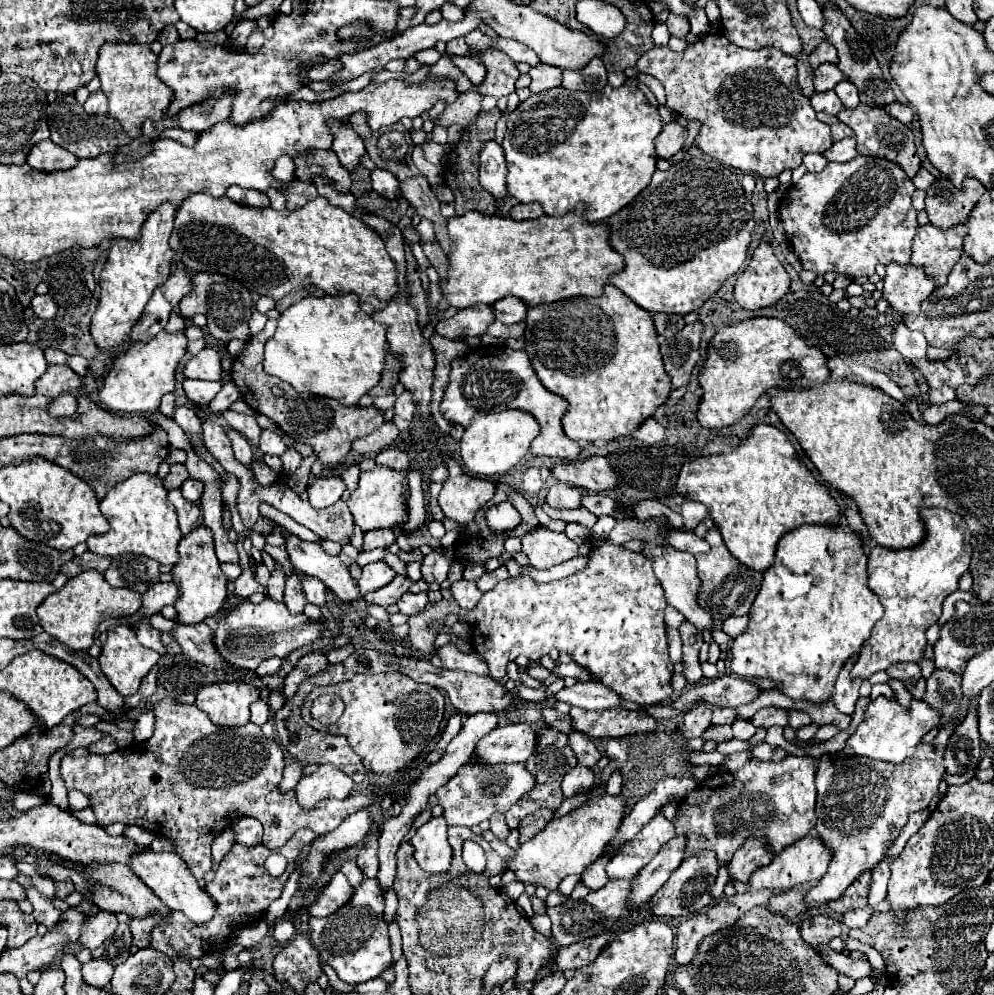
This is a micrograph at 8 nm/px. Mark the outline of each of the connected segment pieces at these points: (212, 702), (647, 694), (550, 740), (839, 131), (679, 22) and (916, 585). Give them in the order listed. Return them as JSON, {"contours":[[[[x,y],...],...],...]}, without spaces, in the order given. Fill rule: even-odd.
{"contours":[[[[214,683],[198,691],[194,705],[206,711],[216,725],[236,727],[250,721],[250,705],[260,697],[248,683]]],[[[608,541],[594,543],[588,555],[588,567],[572,577],[552,581],[552,583],[536,583],[530,577],[532,567],[522,567],[522,577],[500,581],[492,591],[484,593],[478,605],[472,611],[460,611],[456,601],[442,599],[440,603],[428,603],[426,611],[410,617],[410,635],[406,645],[414,651],[414,657],[428,659],[436,653],[434,637],[436,631],[428,629],[430,621],[444,621],[448,613],[456,613],[460,621],[472,625],[472,647],[474,651],[488,663],[490,673],[496,681],[506,677],[506,665],[514,661],[518,655],[526,655],[530,661],[538,661],[540,657],[548,655],[550,649],[568,651],[578,665],[588,669],[590,673],[598,675],[600,681],[622,699],[634,701],[638,705],[656,705],[656,703],[670,703],[672,701],[672,675],[674,665],[668,657],[668,637],[666,637],[666,623],[664,623],[664,589],[652,571],[650,559],[640,553],[632,553],[622,549],[620,545],[612,545]]],[[[542,727],[542,729],[538,729],[536,733],[538,733],[536,749],[534,749],[534,753],[528,757],[528,761],[524,763],[526,769],[528,769],[528,773],[532,773],[532,777],[536,779],[536,785],[534,785],[534,789],[528,791],[512,809],[506,811],[506,823],[508,823],[510,829],[516,829],[516,827],[520,825],[520,821],[522,821],[522,801],[524,801],[526,805],[530,805],[530,809],[550,809],[550,811],[556,811],[556,809],[562,805],[562,801],[564,801],[560,783],[562,783],[564,775],[566,775],[572,767],[576,767],[576,763],[578,763],[574,751],[572,751],[570,745],[568,745],[568,735],[564,735],[564,733],[560,733],[560,731],[552,729],[552,727]]],[[[818,113],[818,119],[830,125],[830,129],[832,129],[832,139],[834,139],[834,141],[840,141],[840,139],[844,139],[844,137],[852,137],[852,135],[854,135],[854,133],[852,133],[852,129],[850,129],[850,127],[846,127],[844,123],[840,123],[840,121],[838,121],[838,117],[834,117],[834,115]]],[[[670,13],[666,25],[668,25],[670,35],[674,35],[674,37],[684,39],[684,37],[690,33],[690,25],[688,25],[688,19],[686,19],[684,15],[674,15],[674,13]]],[[[922,509],[922,519],[926,525],[926,539],[916,545],[914,549],[886,549],[886,547],[872,547],[872,553],[868,557],[868,589],[876,593],[884,607],[884,617],[874,625],[872,635],[868,643],[864,645],[864,651],[860,653],[858,661],[852,667],[852,677],[868,679],[878,671],[886,671],[894,663],[918,663],[922,659],[924,647],[926,647],[926,631],[930,625],[934,625],[942,615],[942,601],[958,589],[958,579],[962,573],[968,571],[970,565],[970,535],[966,529],[964,519],[960,519],[956,513],[944,511],[944,509]]]]}

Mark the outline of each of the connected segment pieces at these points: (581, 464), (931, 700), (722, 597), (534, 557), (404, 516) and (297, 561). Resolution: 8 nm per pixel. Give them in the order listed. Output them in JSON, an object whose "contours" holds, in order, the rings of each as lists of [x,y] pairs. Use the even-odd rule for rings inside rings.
{"contours":[[[[586,457],[576,463],[560,463],[552,469],[552,473],[558,481],[586,493],[602,493],[618,487],[618,475],[606,457]]],[[[934,669],[934,673],[926,679],[926,693],[922,697],[932,709],[942,711],[944,721],[954,719],[964,703],[964,695],[960,689],[962,677],[952,671]]],[[[710,529],[704,539],[708,541],[708,545],[712,547],[710,553],[706,555],[698,555],[698,577],[702,581],[700,591],[698,591],[698,605],[704,607],[712,619],[718,623],[726,621],[728,617],[736,617],[736,615],[748,615],[750,607],[760,591],[760,583],[762,583],[762,573],[756,573],[752,569],[748,569],[744,563],[740,563],[736,557],[730,555],[730,551],[726,549],[722,535],[718,529]]],[[[540,527],[522,537],[522,551],[528,555],[532,567],[550,569],[574,559],[578,555],[578,545],[568,539],[566,533],[556,533]]],[[[374,467],[372,471],[362,471],[358,489],[350,495],[348,507],[354,515],[356,525],[362,531],[372,529],[392,529],[402,527],[408,521],[408,471],[394,471],[390,467]]],[[[286,535],[286,549],[296,569],[302,569],[306,575],[318,577],[328,589],[334,591],[340,601],[354,603],[362,597],[356,581],[348,571],[348,565],[338,557],[326,555],[320,545],[306,543],[296,535]]]]}

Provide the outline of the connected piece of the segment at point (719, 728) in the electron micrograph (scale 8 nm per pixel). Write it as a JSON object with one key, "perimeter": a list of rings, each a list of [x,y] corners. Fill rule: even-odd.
{"perimeter":[[[712,725],[712,727],[702,735],[702,739],[712,739],[712,741],[716,741],[716,743],[730,741],[730,739],[734,739],[732,727],[730,727],[730,725]]]}

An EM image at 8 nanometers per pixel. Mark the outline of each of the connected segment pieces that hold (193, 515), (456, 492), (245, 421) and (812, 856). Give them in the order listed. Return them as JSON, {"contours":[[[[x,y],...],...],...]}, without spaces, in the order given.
{"contours":[[[[180,489],[170,491],[170,493],[168,493],[168,499],[174,503],[174,507],[176,507],[176,511],[178,511],[180,529],[182,529],[182,533],[186,535],[188,531],[192,531],[192,529],[196,527],[196,521],[198,521],[200,509],[198,509],[198,505],[188,503],[188,501],[182,497],[182,491],[180,491]]],[[[444,457],[448,467],[448,477],[442,483],[440,507],[444,515],[460,525],[466,525],[474,519],[476,511],[482,509],[494,495],[494,483],[462,473],[460,463],[454,457]]],[[[229,409],[222,412],[224,421],[228,423],[228,427],[232,427],[234,431],[238,431],[240,435],[244,435],[252,445],[258,445],[258,435],[260,435],[260,427],[256,425],[256,419],[250,415],[241,415]]],[[[812,831],[810,835],[806,835],[804,839],[796,841],[792,847],[786,847],[780,855],[774,855],[772,863],[766,867],[760,867],[752,879],[748,881],[750,889],[758,891],[758,889],[790,889],[796,887],[800,883],[812,881],[812,879],[822,879],[824,873],[828,871],[828,863],[832,861],[832,851],[826,847],[826,843],[818,837],[816,831]]]]}

